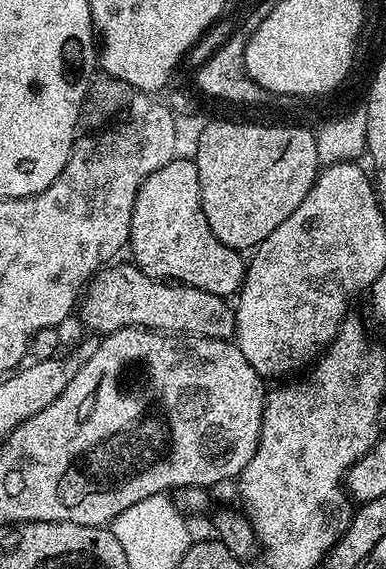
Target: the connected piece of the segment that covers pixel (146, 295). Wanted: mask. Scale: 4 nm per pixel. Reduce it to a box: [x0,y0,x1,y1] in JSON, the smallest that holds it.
[81,263,235,341]

